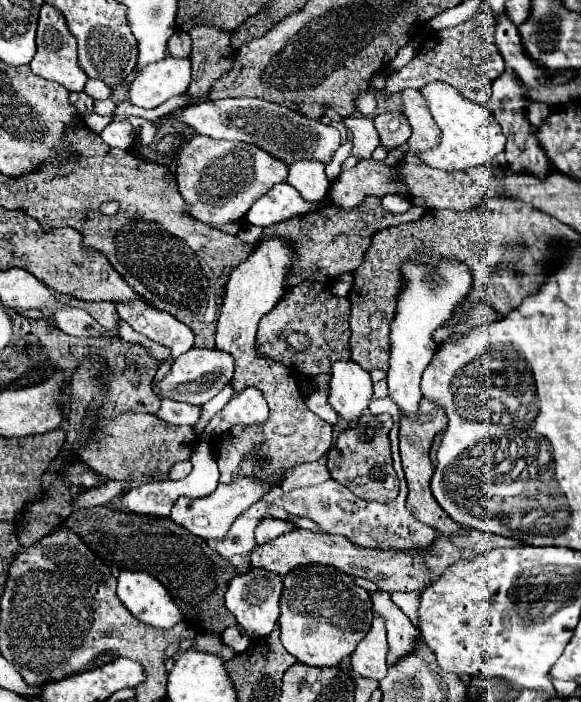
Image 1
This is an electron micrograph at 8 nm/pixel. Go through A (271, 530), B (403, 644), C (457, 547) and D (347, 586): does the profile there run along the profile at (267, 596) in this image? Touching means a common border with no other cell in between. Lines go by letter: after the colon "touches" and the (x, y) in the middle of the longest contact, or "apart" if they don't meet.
A: apart
B: apart
C: touches (267, 570)
D: touches (280, 598)

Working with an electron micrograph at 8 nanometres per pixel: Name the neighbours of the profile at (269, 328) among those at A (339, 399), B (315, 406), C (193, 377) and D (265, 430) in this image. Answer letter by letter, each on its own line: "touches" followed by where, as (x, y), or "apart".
A: touches (336, 360)
B: touches (320, 373)
C: apart
D: touches (256, 336)

